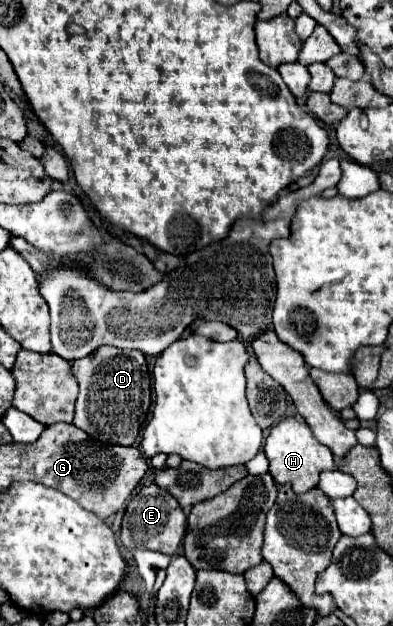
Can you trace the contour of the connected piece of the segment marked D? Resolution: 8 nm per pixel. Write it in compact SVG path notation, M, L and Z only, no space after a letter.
M100 347L88 357L72 363L72 373L80 385L76 399L74 425L92 439L108 445L132 445L150 409L150 373L140 351L122 351L116 347Z

